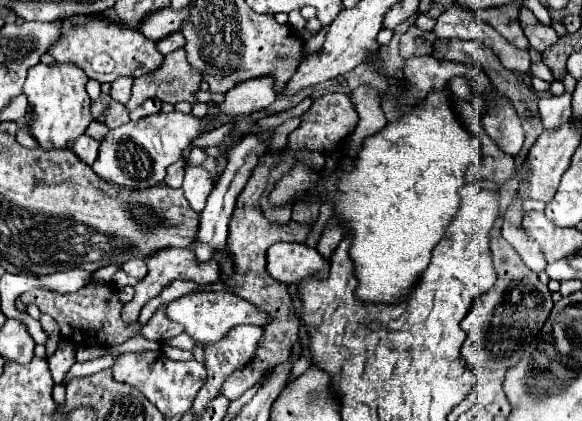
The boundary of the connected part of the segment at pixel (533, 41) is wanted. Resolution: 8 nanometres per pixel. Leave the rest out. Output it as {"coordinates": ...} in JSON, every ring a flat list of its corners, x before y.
{"coordinates":[[520,16,520,26,522,26,530,46,536,48,538,52,544,52,558,40,556,30,552,26,538,26,538,20,534,16]]}

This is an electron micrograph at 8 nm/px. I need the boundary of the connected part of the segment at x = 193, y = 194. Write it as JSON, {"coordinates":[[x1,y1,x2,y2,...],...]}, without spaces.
{"coordinates":[[186,166,186,176,184,176,184,196,194,210,202,210,206,204,206,198,214,187,214,180,210,173,202,166]]}

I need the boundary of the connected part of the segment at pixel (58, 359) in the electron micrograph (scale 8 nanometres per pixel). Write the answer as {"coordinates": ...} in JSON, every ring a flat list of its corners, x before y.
{"coordinates":[[60,342,58,344,58,350,48,358,48,368,50,368,50,374,54,378,56,384,60,384,66,376,66,372,70,370,70,366,76,362,74,358,74,346,68,344,68,342]]}

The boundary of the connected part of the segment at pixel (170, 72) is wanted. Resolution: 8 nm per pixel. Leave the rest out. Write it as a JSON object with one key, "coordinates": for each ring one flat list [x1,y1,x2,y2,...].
{"coordinates":[[176,50,166,56,164,64,156,72,134,80,132,98,126,106,128,110,134,110,148,98,158,98,170,104,180,100,196,104,198,100,194,94,200,90,200,82,202,76,186,62,186,52]]}

